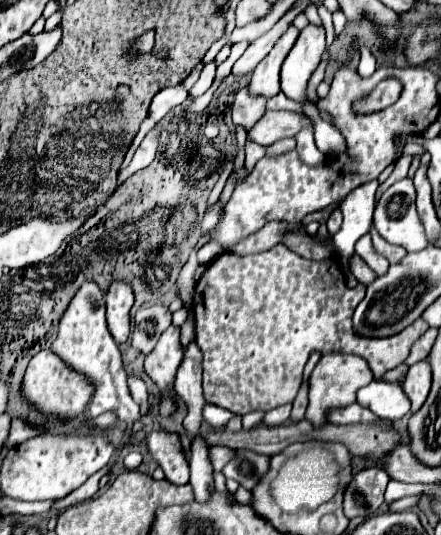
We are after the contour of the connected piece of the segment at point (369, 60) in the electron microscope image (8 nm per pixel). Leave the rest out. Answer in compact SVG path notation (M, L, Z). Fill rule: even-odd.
M360 46L360 64L358 64L358 72L362 76L370 76L376 70L376 58L372 54L370 48Z

